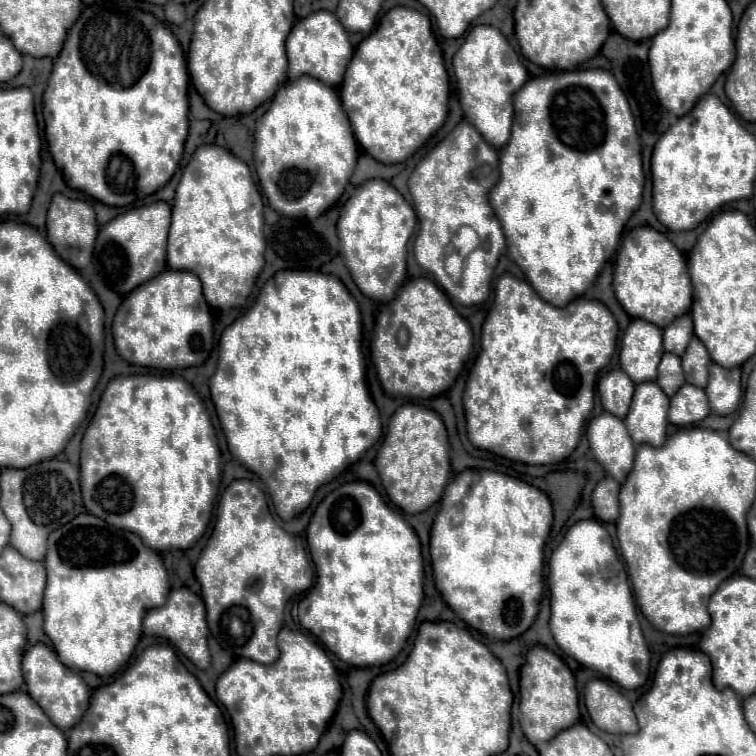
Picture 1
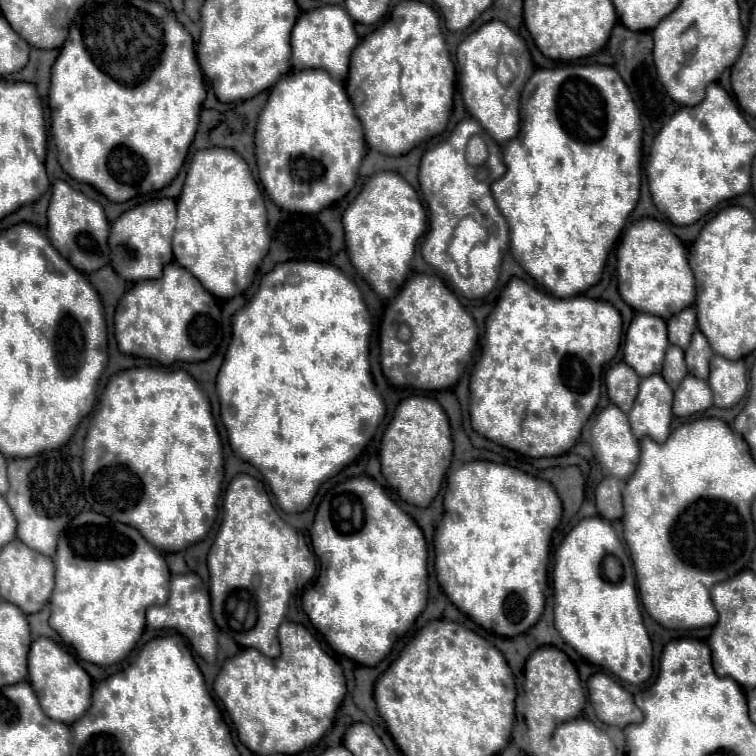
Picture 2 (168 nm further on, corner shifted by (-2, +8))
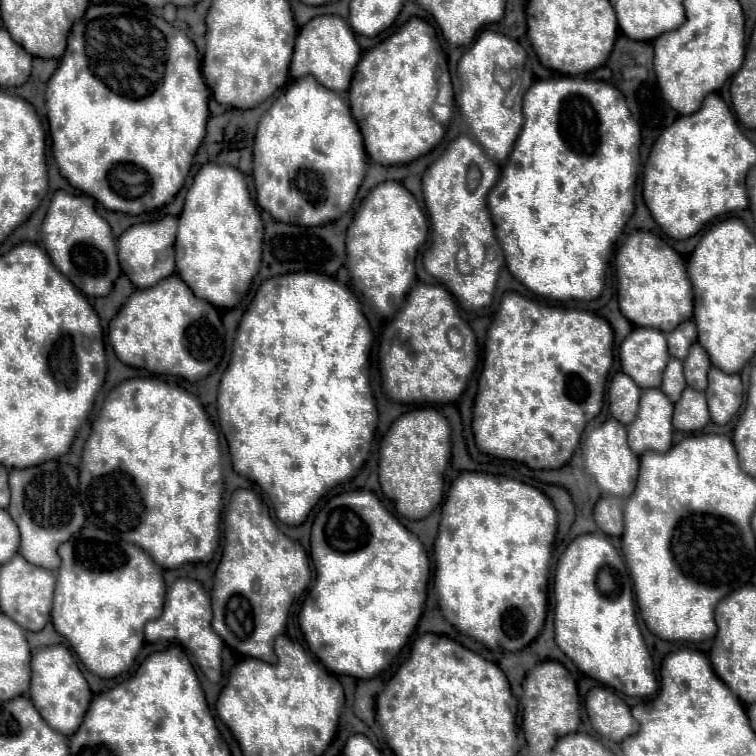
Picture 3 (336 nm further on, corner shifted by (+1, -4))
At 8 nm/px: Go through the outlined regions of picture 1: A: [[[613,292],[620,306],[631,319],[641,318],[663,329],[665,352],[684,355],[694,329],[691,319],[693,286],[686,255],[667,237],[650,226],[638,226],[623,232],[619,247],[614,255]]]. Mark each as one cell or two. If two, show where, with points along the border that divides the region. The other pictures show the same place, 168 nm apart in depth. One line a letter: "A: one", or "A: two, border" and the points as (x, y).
A: two, border (689, 314), (684, 313), (680, 315), (666, 327), (662, 328)

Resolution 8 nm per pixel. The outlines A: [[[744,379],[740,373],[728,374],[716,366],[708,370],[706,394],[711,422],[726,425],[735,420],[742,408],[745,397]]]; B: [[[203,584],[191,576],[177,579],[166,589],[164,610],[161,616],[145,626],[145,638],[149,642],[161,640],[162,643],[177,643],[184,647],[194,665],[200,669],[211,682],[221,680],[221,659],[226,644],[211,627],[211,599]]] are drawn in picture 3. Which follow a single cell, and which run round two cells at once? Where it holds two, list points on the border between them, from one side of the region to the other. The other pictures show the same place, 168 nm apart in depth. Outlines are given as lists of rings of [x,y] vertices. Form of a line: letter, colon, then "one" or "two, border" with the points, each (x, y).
A: one
B: one

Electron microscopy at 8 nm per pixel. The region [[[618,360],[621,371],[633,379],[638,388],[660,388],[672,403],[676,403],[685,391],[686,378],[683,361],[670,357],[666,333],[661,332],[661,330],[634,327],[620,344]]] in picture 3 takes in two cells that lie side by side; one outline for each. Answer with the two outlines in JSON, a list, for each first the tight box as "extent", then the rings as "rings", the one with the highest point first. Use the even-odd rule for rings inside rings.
[{"extent":[618,327,670,388],"rings":[[[634,327],[620,344],[618,360],[621,371],[633,379],[638,388],[660,388],[662,375],[664,375],[665,367],[670,360],[666,333],[655,328]]]},{"extent":[660,357,686,403],"rings":[[[670,357],[662,375],[660,390],[669,397],[669,401],[676,403],[682,396],[686,387],[683,361]]]}]

